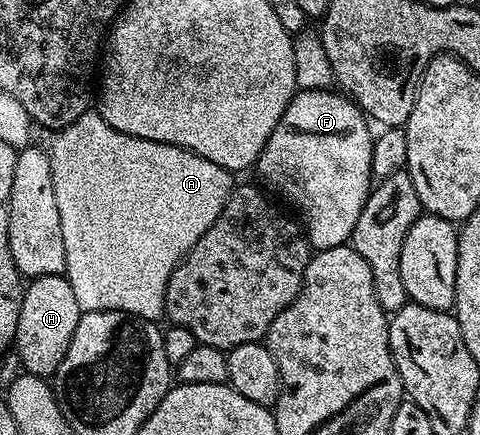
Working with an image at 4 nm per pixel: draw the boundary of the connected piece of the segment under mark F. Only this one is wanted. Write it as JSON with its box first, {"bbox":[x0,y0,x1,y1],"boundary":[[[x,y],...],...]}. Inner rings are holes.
{"bbox":[255,89,375,250],"boundary":[[[323,89],[294,93],[255,166],[262,179],[294,209],[314,250],[339,247],[352,238],[375,181],[370,122],[356,101],[340,96]]]}

